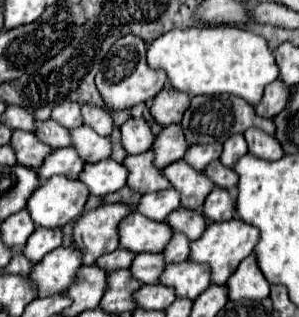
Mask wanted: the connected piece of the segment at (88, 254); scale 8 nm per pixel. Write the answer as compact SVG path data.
M132 203L100 205L98 209L84 213L76 221L74 243L82 249L84 265L92 265L100 255L120 247L118 227L122 219L128 217L132 211L136 211L136 205Z

